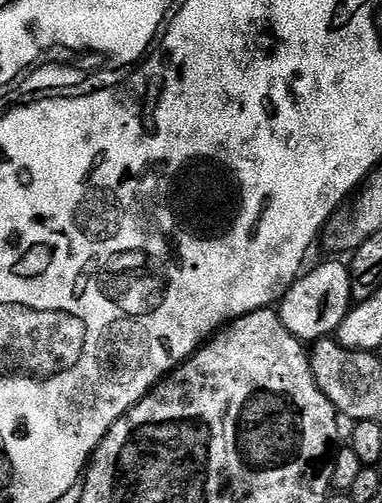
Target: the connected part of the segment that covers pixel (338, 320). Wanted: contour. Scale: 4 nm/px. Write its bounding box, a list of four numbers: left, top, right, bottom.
[278,261,353,343]

